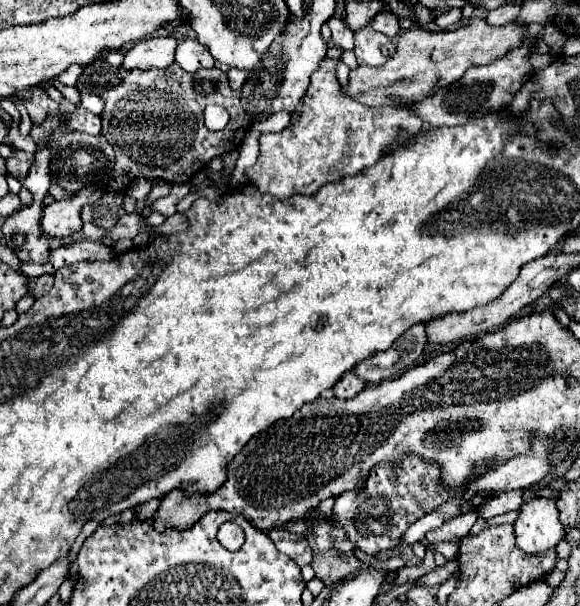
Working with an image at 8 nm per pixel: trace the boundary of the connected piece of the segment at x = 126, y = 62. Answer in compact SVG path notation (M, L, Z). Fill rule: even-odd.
M174 36L166 38L150 38L136 44L126 52L122 60L122 70L150 70L150 68L166 68L174 62L174 50L178 40Z

